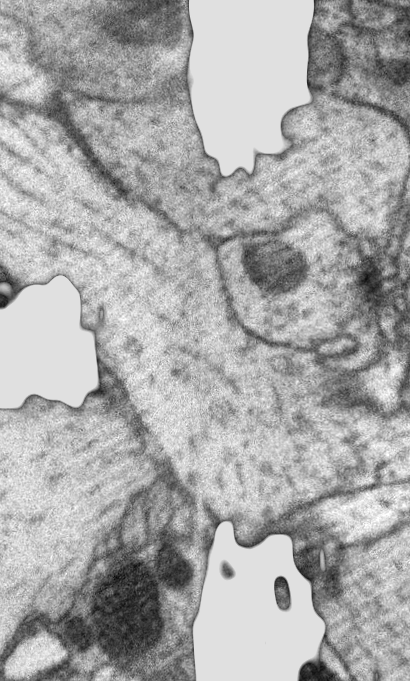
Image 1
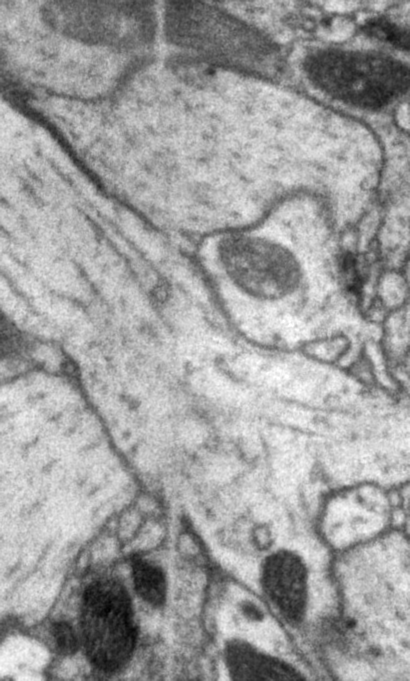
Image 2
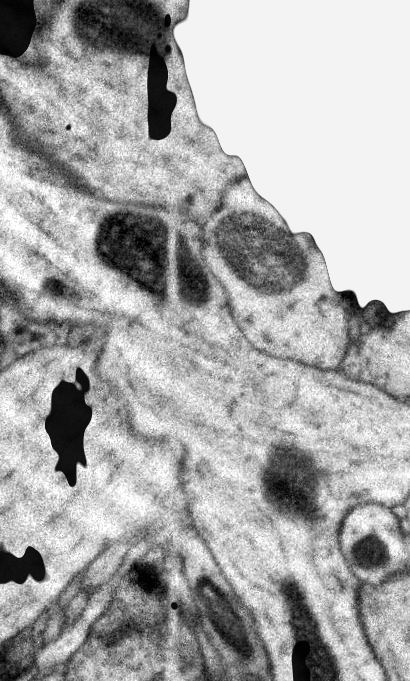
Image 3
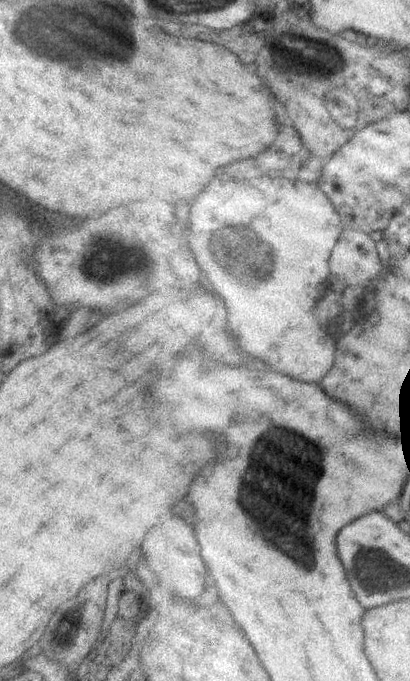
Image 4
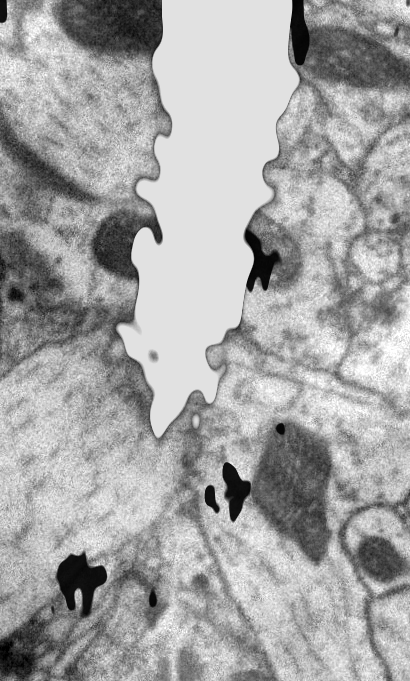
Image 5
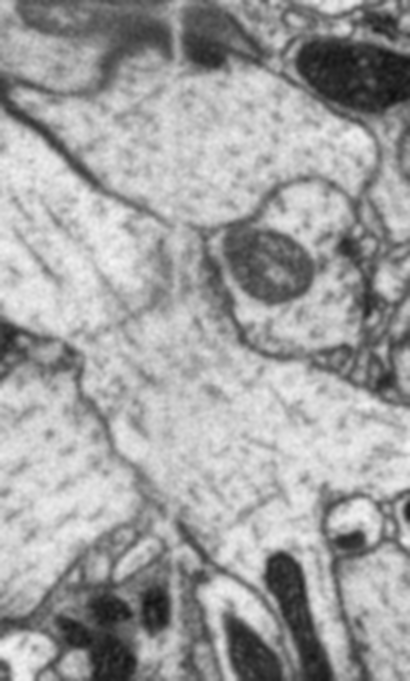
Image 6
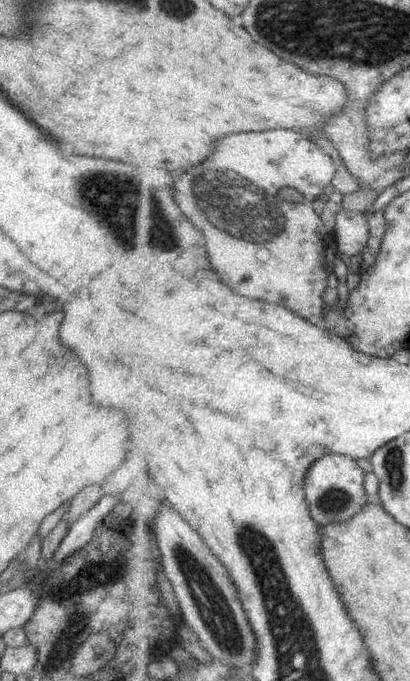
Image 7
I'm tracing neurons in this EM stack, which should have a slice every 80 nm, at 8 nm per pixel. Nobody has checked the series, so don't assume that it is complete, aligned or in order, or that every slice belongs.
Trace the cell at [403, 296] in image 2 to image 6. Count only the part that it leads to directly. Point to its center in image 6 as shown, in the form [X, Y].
[391, 280]

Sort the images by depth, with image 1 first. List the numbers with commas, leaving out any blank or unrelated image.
1, 2, 6, 7, 3, 5, 4

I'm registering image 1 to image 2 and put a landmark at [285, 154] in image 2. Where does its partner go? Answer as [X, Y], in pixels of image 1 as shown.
[309, 151]

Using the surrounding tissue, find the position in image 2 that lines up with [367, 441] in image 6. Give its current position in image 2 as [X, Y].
[373, 429]

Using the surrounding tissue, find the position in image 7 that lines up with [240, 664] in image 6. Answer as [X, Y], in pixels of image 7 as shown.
[208, 623]

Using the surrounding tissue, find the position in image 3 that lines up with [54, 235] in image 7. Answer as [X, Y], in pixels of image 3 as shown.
[83, 277]

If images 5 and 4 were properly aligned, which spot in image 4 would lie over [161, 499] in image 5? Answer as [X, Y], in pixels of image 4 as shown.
[153, 512]

